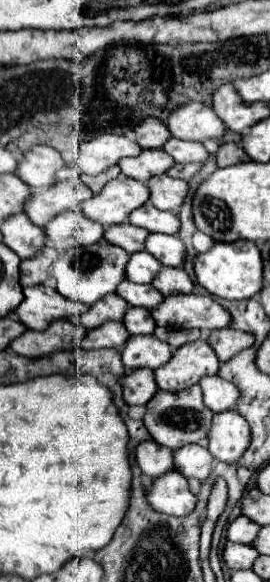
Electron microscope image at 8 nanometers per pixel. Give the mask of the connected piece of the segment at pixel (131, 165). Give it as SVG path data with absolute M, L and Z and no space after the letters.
M143 150L139 156L123 158L119 162L121 172L139 182L147 182L151 180L151 176L165 174L167 168L171 168L173 164L175 160L171 160L171 156L167 156L167 152L163 150Z

